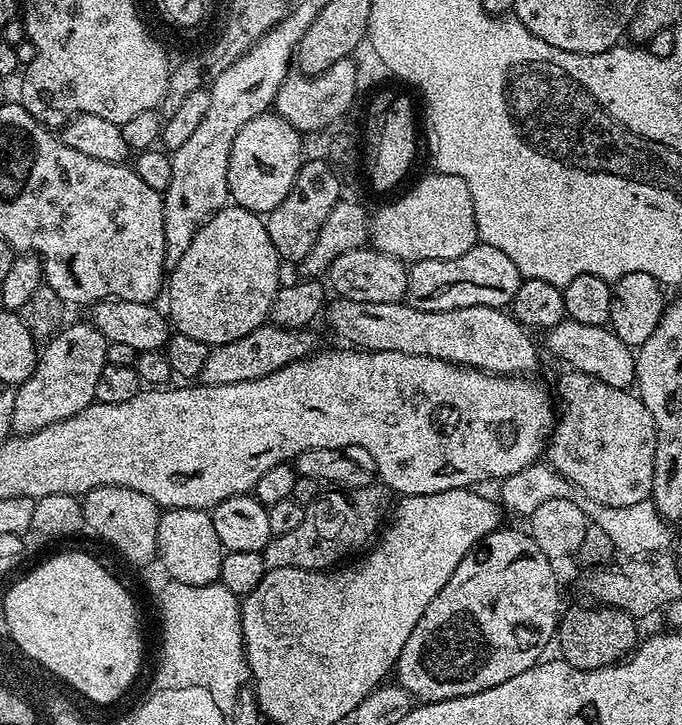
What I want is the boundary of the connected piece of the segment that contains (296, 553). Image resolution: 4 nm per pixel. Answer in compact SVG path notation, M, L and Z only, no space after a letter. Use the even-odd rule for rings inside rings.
M380 482L361 488L325 491L316 497L313 504L305 507L302 523L291 534L273 536L268 541L263 551L265 569L305 568L314 572L328 570L347 561L351 552L358 551L368 539L371 541L381 531L390 512L388 496L389 489Z

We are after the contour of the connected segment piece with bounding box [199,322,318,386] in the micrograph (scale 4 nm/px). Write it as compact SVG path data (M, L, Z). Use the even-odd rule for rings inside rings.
M265 322L260 328L246 334L246 338L209 347L206 366L202 366L199 379L205 384L230 386L234 382L250 382L254 378L266 378L266 374L274 374L282 370L282 366L313 355L317 348L316 336L312 330L280 328L277 324Z

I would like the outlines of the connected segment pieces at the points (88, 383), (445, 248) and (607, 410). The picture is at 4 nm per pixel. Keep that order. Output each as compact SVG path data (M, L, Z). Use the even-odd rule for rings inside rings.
M90 322L69 323L39 353L36 369L24 384L15 389L12 431L16 434L37 432L54 422L62 422L94 403L98 377L108 365L108 341Z
M435 170L429 171L429 173L429 176L422 177L405 196L400 196L393 204L388 204L385 208L378 209L376 216L374 212L370 220L370 240L377 252L385 252L405 262L415 262L417 260L449 260L450 258L458 258L462 254L466 254L466 250L470 250L477 244L478 237L476 235L476 223L474 222L474 202L470 198L470 190L466 186L464 179L454 174L442 174Z
M585 372L565 373L560 380L560 396L558 392L556 427L546 445L547 463L593 504L621 508L649 499L656 449L650 410L631 391L606 386L606 382Z

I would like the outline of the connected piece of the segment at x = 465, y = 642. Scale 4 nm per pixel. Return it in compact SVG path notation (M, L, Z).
M501 526L489 536L485 536L472 551L464 555L462 562L458 562L458 570L454 570L454 574L450 574L450 582L446 582L446 586L442 586L442 590L438 590L434 602L430 602L430 606L426 606L422 618L418 618L418 626L414 626L414 634L410 634L410 638L406 638L406 646L402 646L402 654L394 669L395 683L401 684L417 701L437 704L450 698L469 696L482 691L483 688L493 688L510 678L518 678L518 674L522 674L522 670L530 670L535 664L541 663L548 643L551 640L553 643L554 637L557 635L562 615L560 580L556 577L556 568L557 565L554 561L546 554L542 554L542 550L538 550L538 542L534 542L534 538L527 531L515 532L512 528Z

